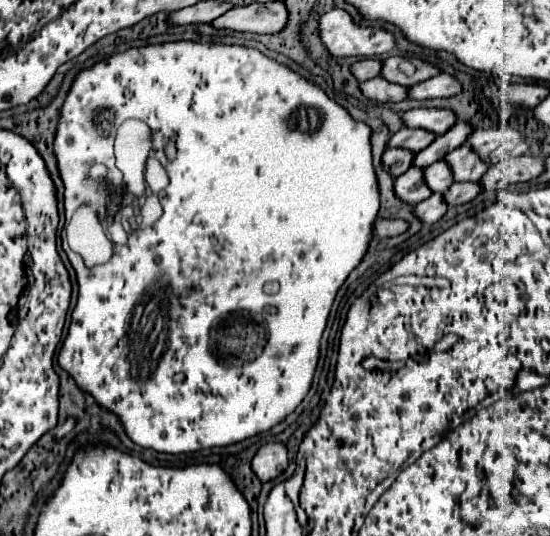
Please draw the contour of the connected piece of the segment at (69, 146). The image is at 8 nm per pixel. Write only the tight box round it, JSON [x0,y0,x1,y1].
[55,41,379,453]

